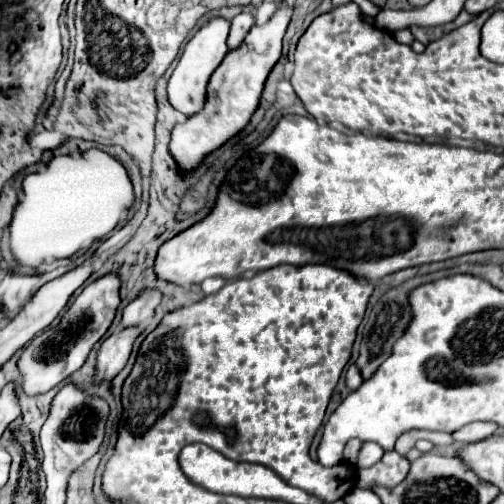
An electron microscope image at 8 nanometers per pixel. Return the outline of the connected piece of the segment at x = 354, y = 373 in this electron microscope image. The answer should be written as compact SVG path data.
M351 366L351 368L347 370L347 378L345 378L347 388L349 388L349 390L357 390L357 388L361 386L361 382L363 382L363 378L361 378L359 370L357 370L355 366Z

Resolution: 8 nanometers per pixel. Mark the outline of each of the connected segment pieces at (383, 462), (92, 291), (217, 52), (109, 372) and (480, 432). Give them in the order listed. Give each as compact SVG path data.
M395 450L387 452L375 466L359 468L357 486L365 488L365 490L373 490L375 486L395 488L395 486L399 486L399 482L403 482L407 478L409 468L411 468L411 462L405 456L397 454Z
M109 272L103 278L87 284L83 292L73 300L73 304L67 308L67 312L61 316L59 324L41 336L41 350L21 354L17 370L23 378L23 392L27 396L49 392L83 366L87 354L91 352L91 346L107 332L115 318L115 310L119 306L119 288L121 276L117 272Z
M215 16L205 26L201 26L195 32L195 36L185 44L185 50L179 58L179 64L169 78L169 102L185 116L193 116L195 112L199 112L203 108L207 82L209 82L211 74L217 70L217 66L223 62L225 54L229 52L229 46L227 46L229 28L231 28L231 20Z
M125 328L117 334L111 334L99 348L97 360L95 360L95 374L93 384L101 384L103 380L113 380L127 364L133 340L139 336L141 328Z
M471 422L471 424L463 426L461 430L453 432L451 436L461 444L471 444L471 442L479 442L479 440L483 440L495 432L497 432L495 422Z

